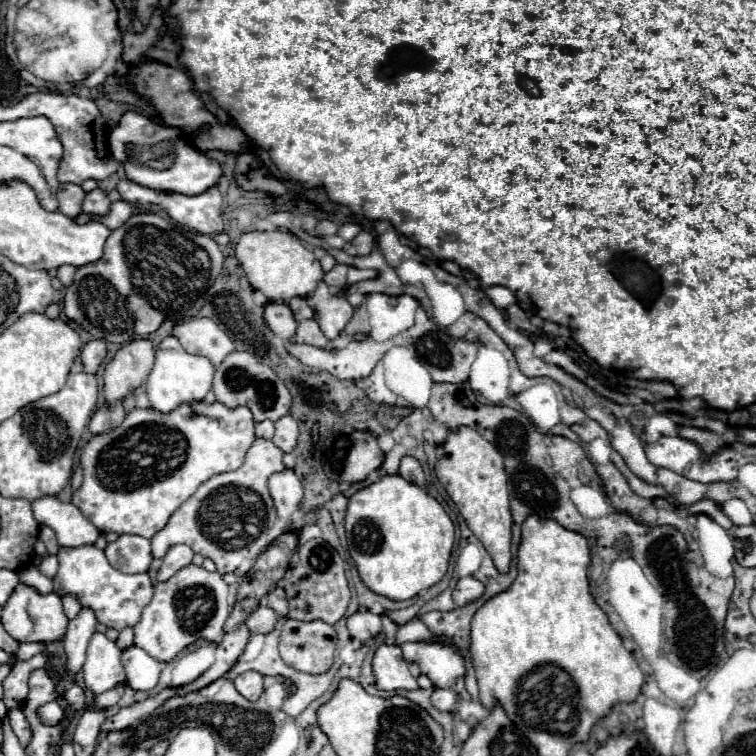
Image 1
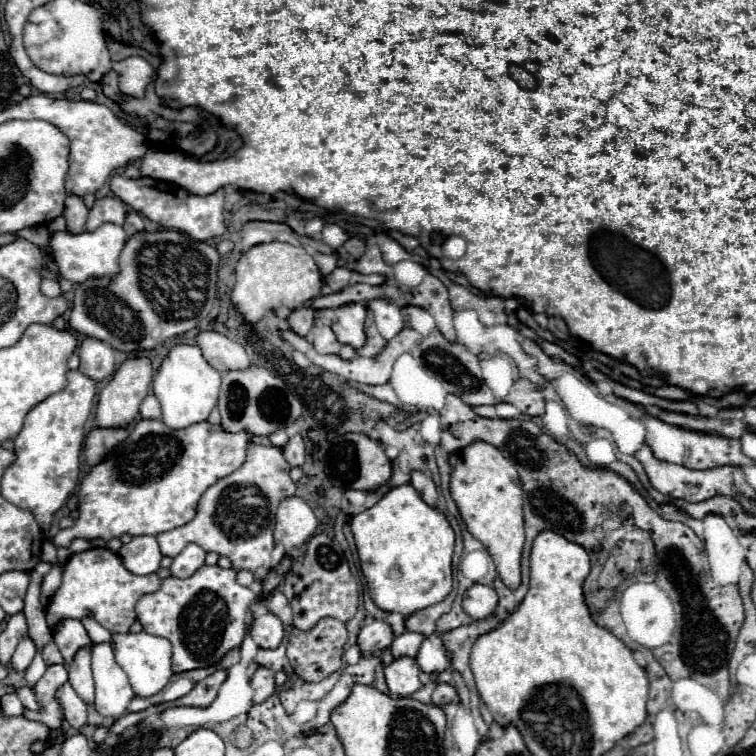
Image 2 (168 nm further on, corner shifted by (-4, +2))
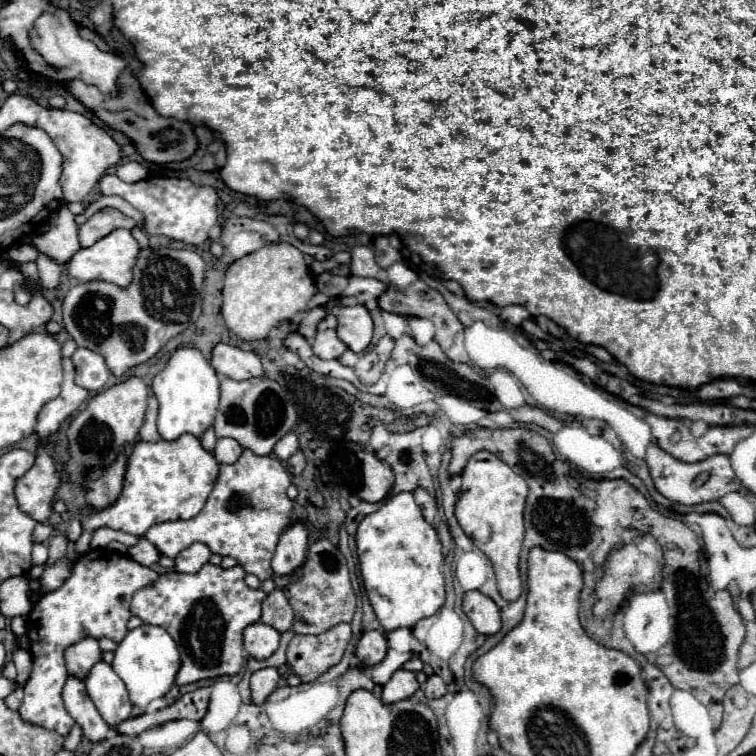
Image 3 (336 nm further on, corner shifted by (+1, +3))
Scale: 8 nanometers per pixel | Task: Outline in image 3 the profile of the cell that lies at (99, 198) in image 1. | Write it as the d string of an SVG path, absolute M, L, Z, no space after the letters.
M103 209L103 211L95 213L89 221L85 221L79 227L81 247L91 247L93 243L97 243L97 239L103 239L105 235L109 235L109 231L115 231L119 227L133 229L135 225L137 223L131 217L125 217L121 211L117 211L117 209Z

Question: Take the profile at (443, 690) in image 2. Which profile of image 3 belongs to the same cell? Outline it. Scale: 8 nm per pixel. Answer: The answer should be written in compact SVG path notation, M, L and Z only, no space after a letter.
M431 675L427 679L427 685L425 685L425 697L427 699L437 699L437 697L443 697L445 693L447 693L445 681L439 675Z

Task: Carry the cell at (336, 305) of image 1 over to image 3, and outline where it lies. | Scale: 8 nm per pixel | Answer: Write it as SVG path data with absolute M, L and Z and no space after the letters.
M363 305L337 307L335 315L339 319L337 325L339 339L355 353L365 351L373 337L373 319L369 311Z

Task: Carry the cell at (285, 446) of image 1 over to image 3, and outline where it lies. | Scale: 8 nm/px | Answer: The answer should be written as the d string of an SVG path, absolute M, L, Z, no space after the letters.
M297 451L293 457L287 459L285 467L287 467L287 471L289 471L291 475L299 475L299 473L305 469L305 455L303 455L301 451Z

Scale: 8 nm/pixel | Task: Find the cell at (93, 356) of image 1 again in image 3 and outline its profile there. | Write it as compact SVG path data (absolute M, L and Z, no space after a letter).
M77 349L71 355L71 361L75 365L75 383L79 387L85 387L87 391L101 391L103 385L109 379L109 369L105 365L105 359L89 349Z

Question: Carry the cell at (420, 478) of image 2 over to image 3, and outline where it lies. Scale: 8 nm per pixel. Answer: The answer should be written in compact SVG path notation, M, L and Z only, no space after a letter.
M415 489L415 501L421 507L425 521L433 525L435 515L437 515L437 503L435 503L435 499L425 489Z

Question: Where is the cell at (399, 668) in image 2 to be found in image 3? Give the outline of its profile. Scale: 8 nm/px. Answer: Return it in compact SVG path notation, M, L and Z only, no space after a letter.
M399 669L393 673L391 681L383 687L383 703L397 703L403 699L409 699L419 689L419 683L415 679L415 673Z

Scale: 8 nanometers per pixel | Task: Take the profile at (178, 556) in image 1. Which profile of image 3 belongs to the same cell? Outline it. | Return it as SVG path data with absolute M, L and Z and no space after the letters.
M193 543L191 547L183 549L175 559L175 569L179 573L197 573L211 557L211 551L205 543Z

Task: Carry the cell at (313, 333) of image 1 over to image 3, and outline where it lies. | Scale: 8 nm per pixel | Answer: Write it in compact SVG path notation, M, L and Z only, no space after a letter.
M327 329L327 331L319 331L315 335L313 351L321 359L339 359L347 351L347 345L337 337L335 331Z

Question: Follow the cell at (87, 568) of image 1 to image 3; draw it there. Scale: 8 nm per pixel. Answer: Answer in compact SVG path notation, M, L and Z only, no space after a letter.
M91 549L77 561L71 579L63 587L43 595L33 605L27 619L27 639L33 655L33 671L23 687L25 697L19 707L19 715L25 723L51 729L63 737L71 731L75 721L63 707L61 699L65 679L69 677L63 653L85 637L107 637L115 643L121 643L121 639L127 635L127 621L131 619L129 603L133 593L155 583L157 577L159 575L151 567L139 565L127 555L109 549Z

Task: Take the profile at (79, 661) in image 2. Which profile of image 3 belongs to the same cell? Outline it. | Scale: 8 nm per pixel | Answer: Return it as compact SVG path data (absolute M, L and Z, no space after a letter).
M75 677L67 679L63 687L63 701L65 701L65 709L75 719L75 723L83 729L83 735L89 741L99 743L101 739L105 739L105 735L109 733L109 725L101 719L81 679L75 679Z

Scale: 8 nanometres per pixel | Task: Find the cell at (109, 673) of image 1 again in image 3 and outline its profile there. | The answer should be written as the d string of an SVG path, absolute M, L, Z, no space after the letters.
M99 661L87 675L85 687L89 691L89 697L93 699L97 711L105 719L109 727L117 727L121 721L131 717L131 701L125 689L125 683L121 683L119 675L107 665L105 661Z

